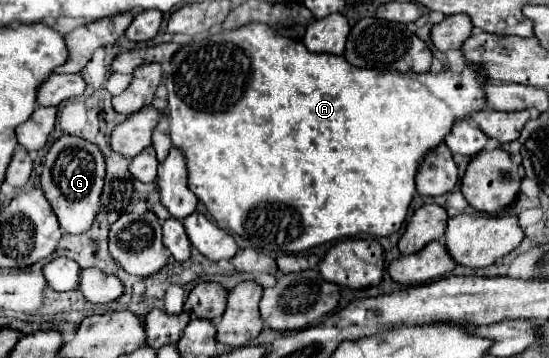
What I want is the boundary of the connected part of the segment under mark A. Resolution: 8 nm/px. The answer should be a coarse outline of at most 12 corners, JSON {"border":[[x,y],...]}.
{"border":[[263,23],[165,69],[217,223],[401,229],[481,75],[359,69]]}

